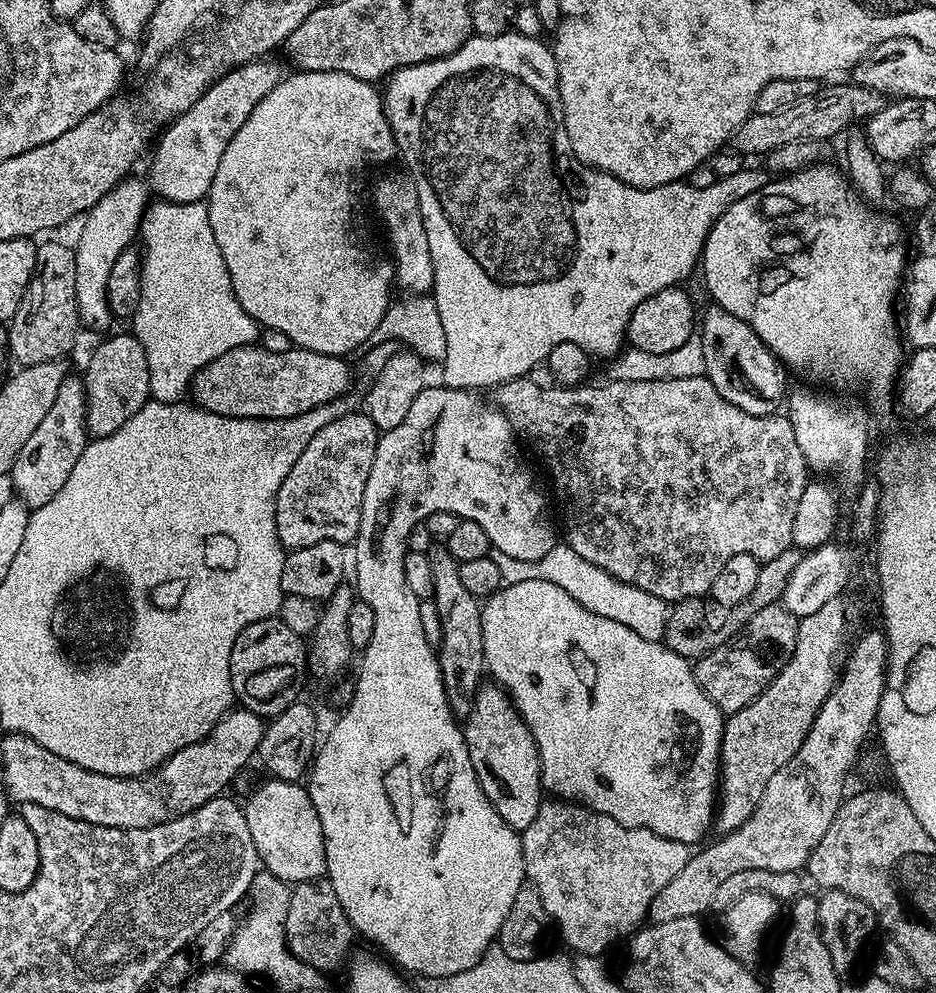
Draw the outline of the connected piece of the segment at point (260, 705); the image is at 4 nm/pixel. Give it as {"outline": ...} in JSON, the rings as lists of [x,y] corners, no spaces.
{"outline":[[[276,616],[254,622],[238,634],[234,642],[234,650],[230,650],[230,682],[235,703],[248,712],[253,712],[265,718],[278,715],[282,710],[301,699],[300,691],[304,688],[308,670],[308,650],[305,637],[294,634],[286,622]]]}

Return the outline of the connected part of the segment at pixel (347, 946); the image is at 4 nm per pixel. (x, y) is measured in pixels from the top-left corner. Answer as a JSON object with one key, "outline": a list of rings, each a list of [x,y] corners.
{"outline":[[[327,878],[307,880],[291,889],[285,918],[285,942],[302,962],[325,974],[336,972],[340,967],[343,969],[349,963],[352,936],[352,923],[348,921],[346,910],[342,910],[342,902],[338,902],[338,894],[334,894],[334,886]]]}

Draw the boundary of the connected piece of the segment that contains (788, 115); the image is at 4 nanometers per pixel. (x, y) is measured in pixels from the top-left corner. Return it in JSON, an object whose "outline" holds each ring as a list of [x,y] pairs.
{"outline":[[[851,82],[831,84],[817,87],[816,92],[810,94],[810,98],[802,98],[802,102],[794,102],[794,106],[786,106],[786,110],[778,114],[758,114],[753,111],[752,115],[746,118],[746,122],[742,122],[742,126],[735,134],[735,151],[744,158],[748,156],[764,158],[768,153],[778,150],[778,146],[786,146],[790,142],[807,140],[828,142],[831,141],[831,136],[836,136],[841,131],[840,136],[852,124],[850,122],[855,117],[860,118],[862,122],[867,122],[885,106],[886,97],[883,92],[875,92],[869,88],[863,88],[861,84]]]}

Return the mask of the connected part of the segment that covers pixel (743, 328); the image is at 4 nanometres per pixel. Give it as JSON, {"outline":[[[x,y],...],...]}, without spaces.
{"outline":[[[710,304],[707,307],[705,312],[703,309],[698,324],[698,333],[702,340],[705,376],[718,390],[718,394],[722,395],[722,398],[738,406],[740,410],[745,410],[746,413],[755,416],[773,415],[777,411],[776,406],[779,403],[781,405],[786,396],[785,367],[744,320],[735,318],[729,311],[722,310],[716,305]]]}

